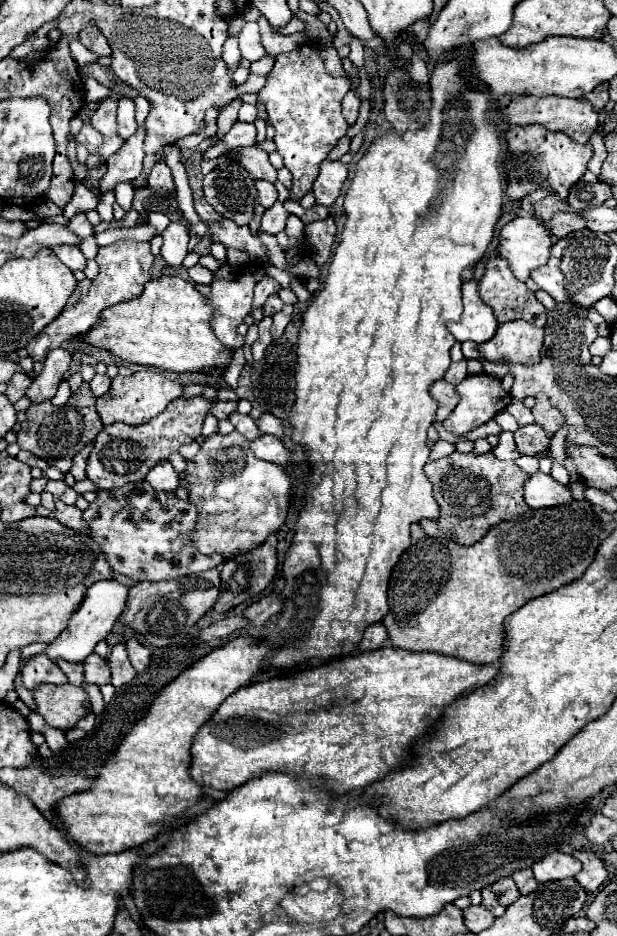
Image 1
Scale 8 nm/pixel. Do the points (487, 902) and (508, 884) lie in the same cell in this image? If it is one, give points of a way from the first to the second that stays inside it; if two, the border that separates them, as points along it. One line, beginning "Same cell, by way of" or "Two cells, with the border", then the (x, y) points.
Two cells, with the border (491, 887), (492, 892), (494, 892), (494, 894), (498, 897), (500, 904), (506, 907)

